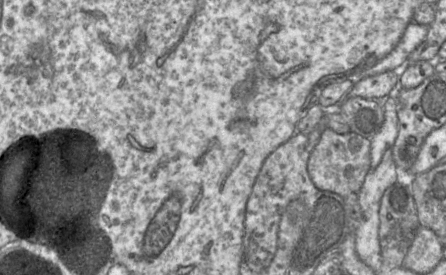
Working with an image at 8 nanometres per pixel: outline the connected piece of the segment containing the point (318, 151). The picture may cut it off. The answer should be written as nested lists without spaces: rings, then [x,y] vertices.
[[[325,128],[320,140],[310,154],[307,171],[316,188],[345,198],[351,193],[358,193],[370,169],[371,141],[354,132],[337,134]]]

